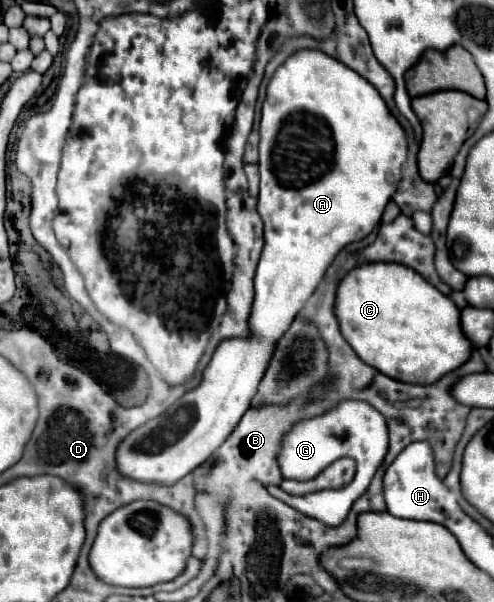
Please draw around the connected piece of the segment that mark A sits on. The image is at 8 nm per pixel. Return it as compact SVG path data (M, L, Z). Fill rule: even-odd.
M294 51L274 71L274 75L272 75L272 79L266 87L266 99L262 103L262 119L260 119L258 133L260 133L260 143L258 143L258 171L260 171L258 213L264 221L266 245L264 245L264 251L262 251L262 257L260 257L260 263L258 263L258 269L256 269L256 275L254 275L254 303L252 303L252 311L250 311L250 339L224 339L222 343L218 343L210 363L202 371L202 381L198 383L198 387L186 391L166 413L162 413L160 417L144 423L142 427L136 427L134 431L130 431L130 435L126 435L126 439L122 439L118 443L118 447L116 447L116 471L126 479L134 479L136 483L172 485L172 483L180 481L182 477L186 477L188 473L192 473L196 467L200 467L228 439L228 435L234 431L234 427L238 425L242 415L252 405L254 391L258 391L258 383L262 381L262 375L266 373L266 363L270 363L270 353L274 353L274 343L288 331L290 323L294 321L298 311L304 307L306 299L318 287L318 283L324 277L324 273L326 273L328 265L332 263L332 259L348 243L364 239L374 229L374 225L380 221L382 211L384 211L386 203L390 201L390 197L394 195L396 185L402 177L400 169L402 169L402 163L406 161L406 151L408 151L404 129L390 115L390 111L388 111L384 99L378 95L378 91L374 91L374 87L370 87L370 83L366 83L366 79L362 79L362 75L358 75L350 67L342 67L342 63L338 63L336 59L330 59L330 55L322 55L322 51Z

